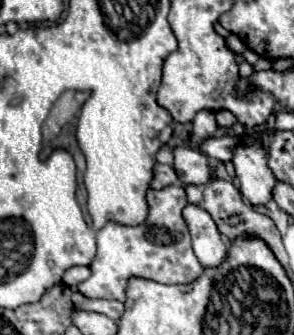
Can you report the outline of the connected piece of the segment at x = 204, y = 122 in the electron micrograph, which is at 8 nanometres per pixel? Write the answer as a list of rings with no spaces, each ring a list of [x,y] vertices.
[[[201,110],[197,112],[197,116],[193,118],[193,132],[191,132],[191,142],[195,146],[199,146],[205,138],[213,136],[217,130],[217,120],[215,120],[215,112],[209,110]]]

